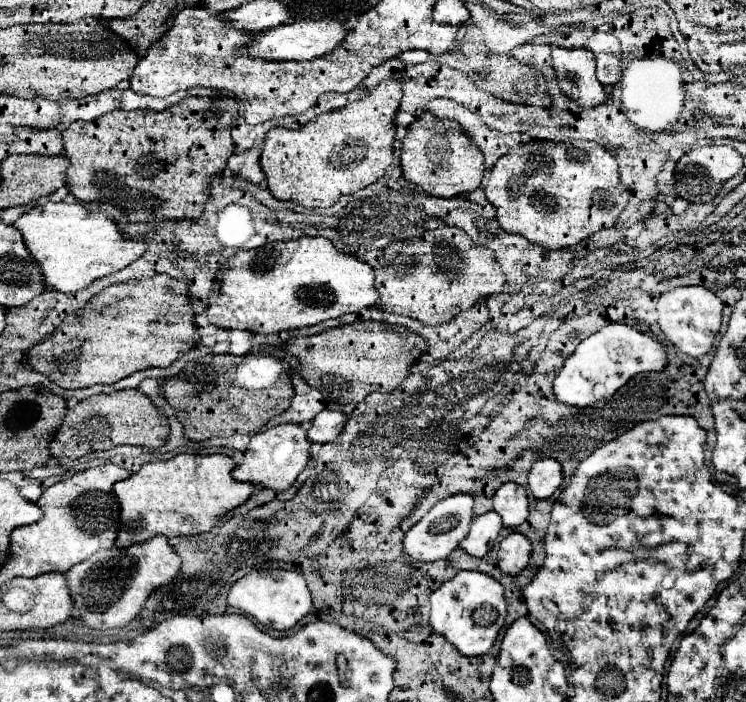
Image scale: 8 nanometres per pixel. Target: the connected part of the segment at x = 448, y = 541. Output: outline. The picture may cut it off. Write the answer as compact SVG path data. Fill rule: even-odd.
M453 494L445 500L439 500L405 536L405 552L411 556L411 560L423 560L433 562L447 558L459 542L469 534L469 524L473 520L473 496L471 494Z

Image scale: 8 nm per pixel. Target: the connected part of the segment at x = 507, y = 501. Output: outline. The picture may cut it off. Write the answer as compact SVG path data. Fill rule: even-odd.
M505 482L493 496L495 512L503 518L505 528L515 528L523 524L529 516L527 490L515 482Z

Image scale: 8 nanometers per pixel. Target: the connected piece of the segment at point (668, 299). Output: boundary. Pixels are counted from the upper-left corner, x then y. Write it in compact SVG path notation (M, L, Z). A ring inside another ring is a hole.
M683 286L683 288L673 288L671 292L665 292L659 298L657 324L673 346L697 358L713 348L713 340L721 326L721 312L723 312L723 302L711 290L703 286Z

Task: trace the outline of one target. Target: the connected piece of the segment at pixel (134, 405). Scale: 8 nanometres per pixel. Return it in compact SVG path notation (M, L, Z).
M129 388L113 394L97 394L69 408L55 438L49 444L49 452L53 458L57 458L61 466L67 466L79 456L97 450L109 450L121 444L161 448L167 436L169 424L161 410L145 394L141 394L135 388Z

